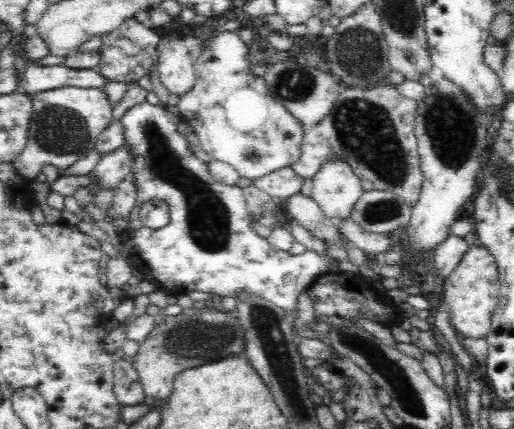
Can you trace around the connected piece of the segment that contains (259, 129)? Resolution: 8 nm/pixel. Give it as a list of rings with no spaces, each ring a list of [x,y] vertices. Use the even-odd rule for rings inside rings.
[[[224,31],[210,40],[200,57],[194,60],[193,88],[179,99],[177,107],[183,120],[198,136],[203,152],[207,153],[211,160],[230,164],[241,178],[263,178],[299,160],[305,128],[283,104],[271,96],[263,77],[252,73],[248,56],[250,47],[241,40],[238,31]]]

